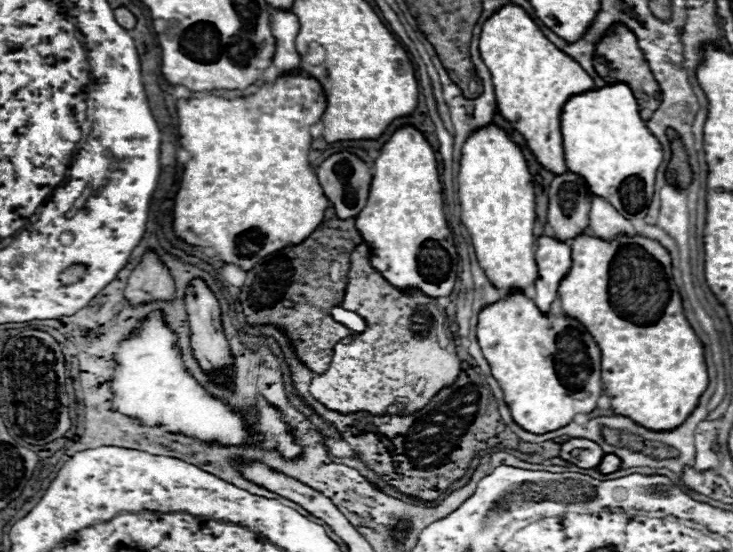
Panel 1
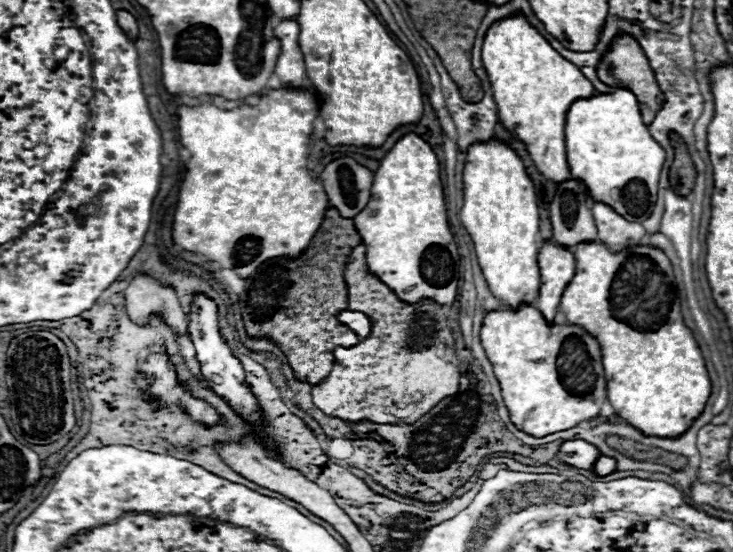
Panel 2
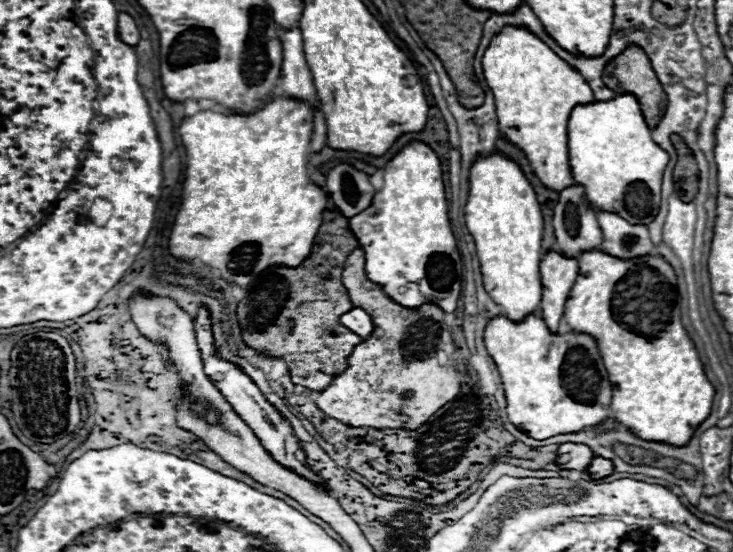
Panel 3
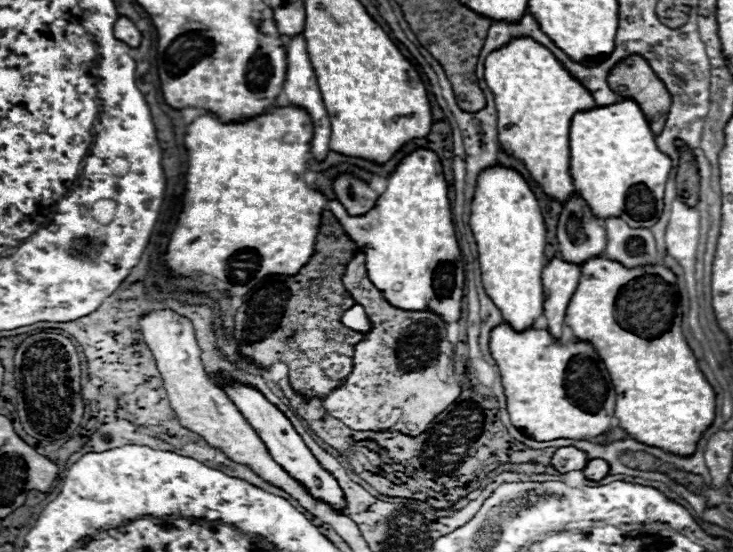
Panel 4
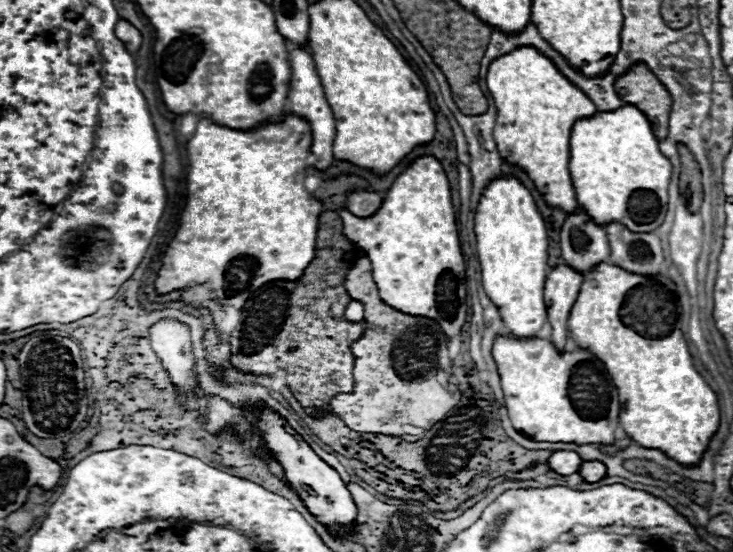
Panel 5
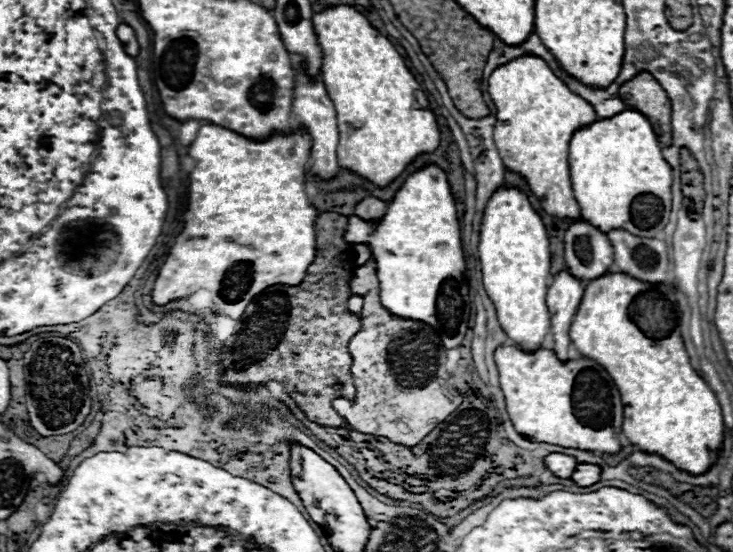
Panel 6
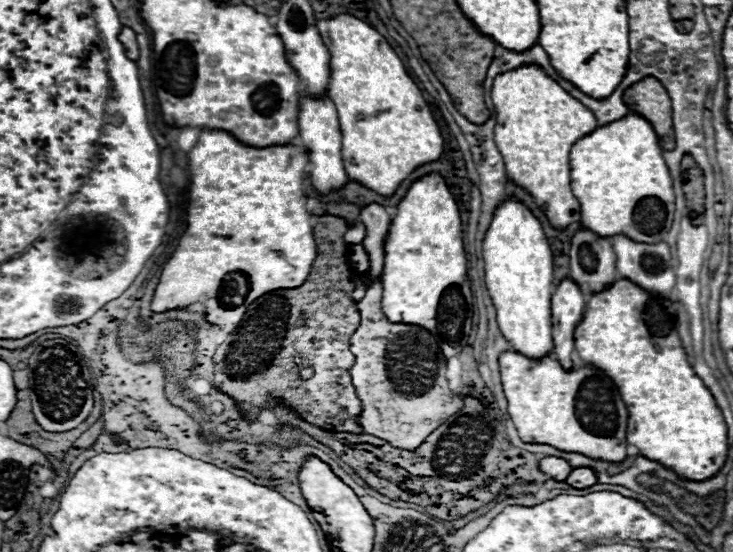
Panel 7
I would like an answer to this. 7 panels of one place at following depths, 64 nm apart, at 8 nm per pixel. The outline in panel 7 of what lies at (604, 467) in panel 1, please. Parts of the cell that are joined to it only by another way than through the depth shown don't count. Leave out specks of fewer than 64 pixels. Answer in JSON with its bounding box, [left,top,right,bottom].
[566,466,598,488]

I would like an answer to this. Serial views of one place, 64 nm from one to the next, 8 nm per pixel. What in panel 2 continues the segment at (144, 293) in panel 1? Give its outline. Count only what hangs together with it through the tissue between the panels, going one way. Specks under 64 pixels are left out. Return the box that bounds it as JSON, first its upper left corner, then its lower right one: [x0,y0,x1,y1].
[124,274,202,378]

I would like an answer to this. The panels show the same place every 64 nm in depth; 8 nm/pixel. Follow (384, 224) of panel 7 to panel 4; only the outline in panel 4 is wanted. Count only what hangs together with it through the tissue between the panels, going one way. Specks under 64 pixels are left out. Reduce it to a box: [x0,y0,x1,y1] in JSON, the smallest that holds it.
[332,172,378,216]

